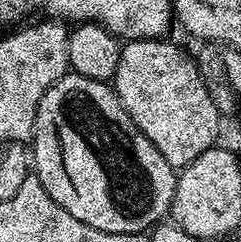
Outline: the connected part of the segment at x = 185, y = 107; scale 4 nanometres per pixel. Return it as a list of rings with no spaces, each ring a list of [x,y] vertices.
[[[131,39],[121,48],[119,69],[111,86],[123,109],[139,129],[163,153],[174,169],[191,165],[201,153],[218,142],[223,116],[201,76],[196,58],[173,43],[159,39]]]

